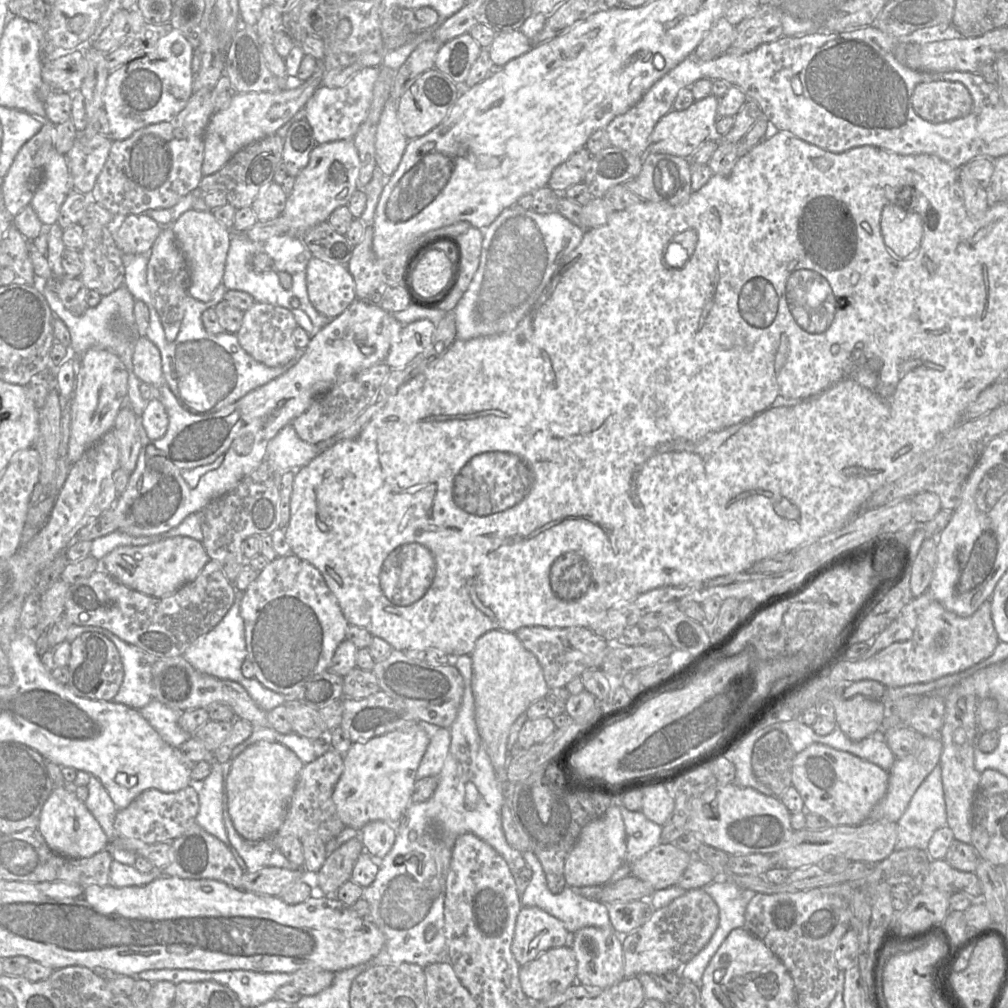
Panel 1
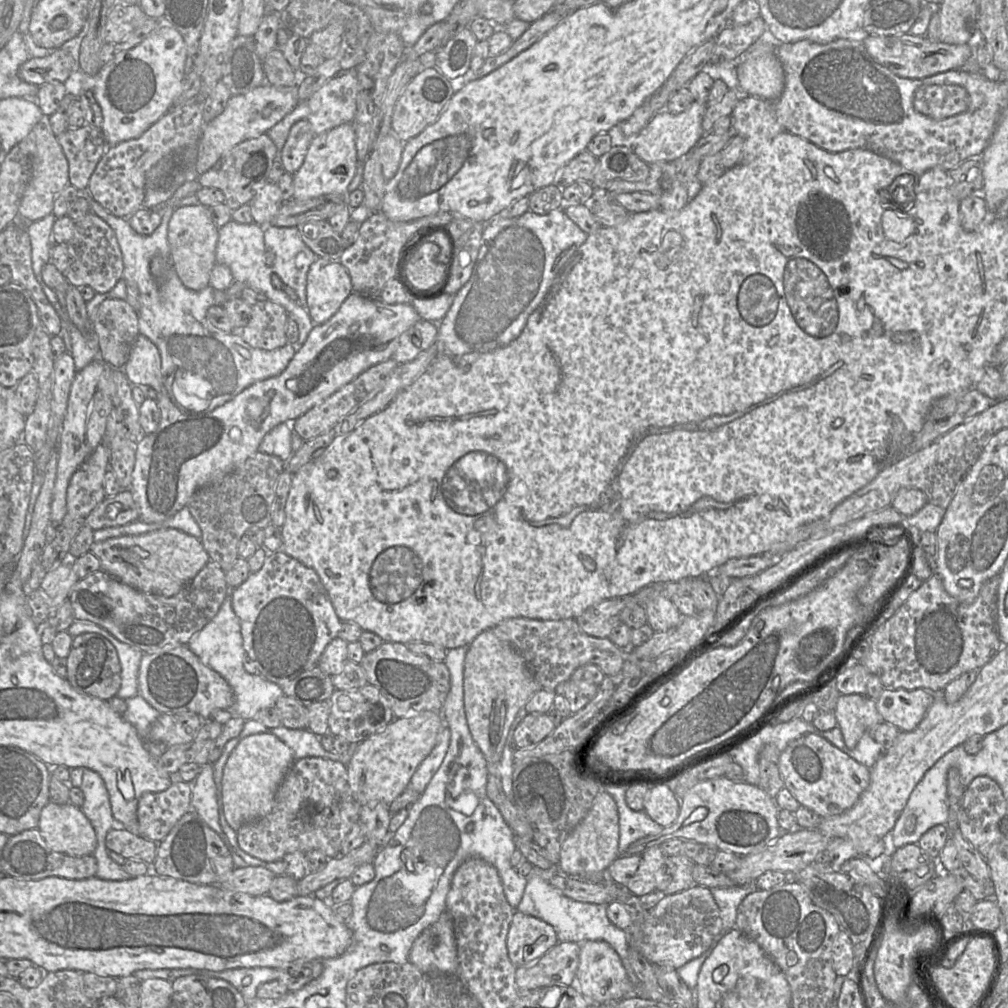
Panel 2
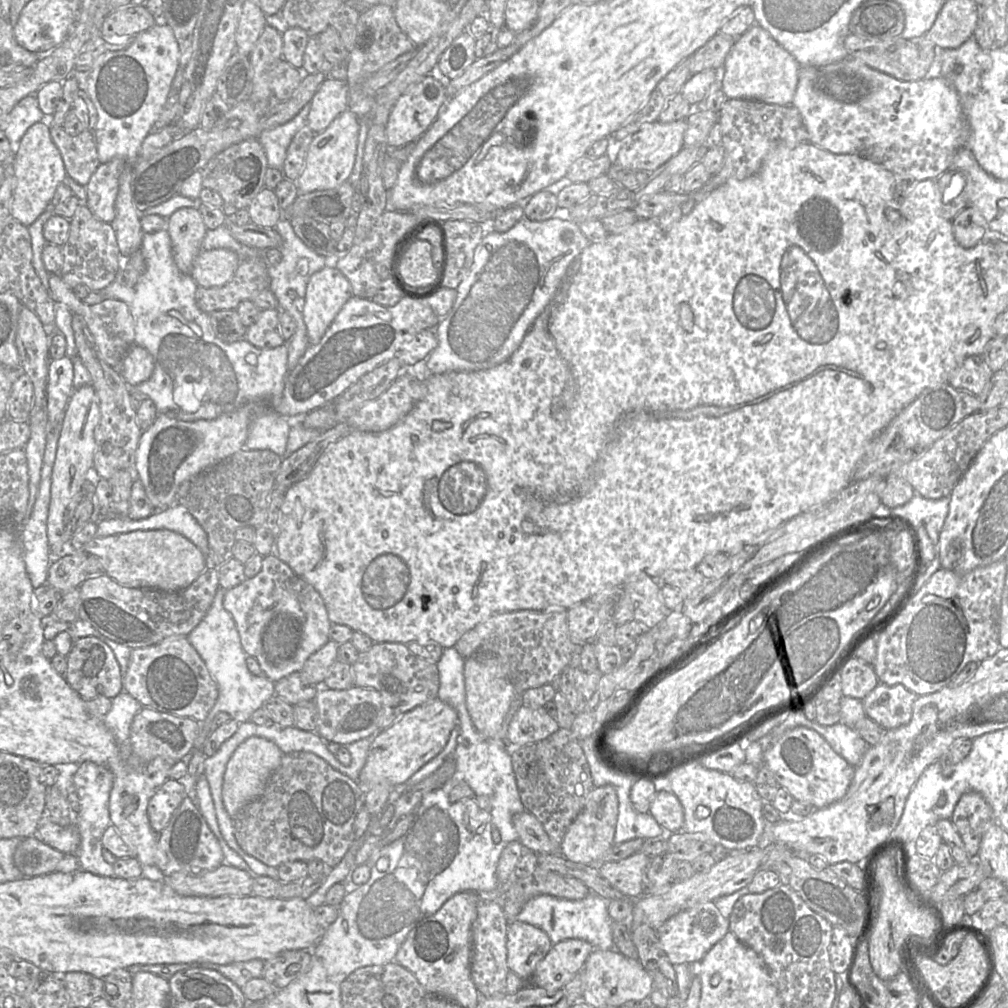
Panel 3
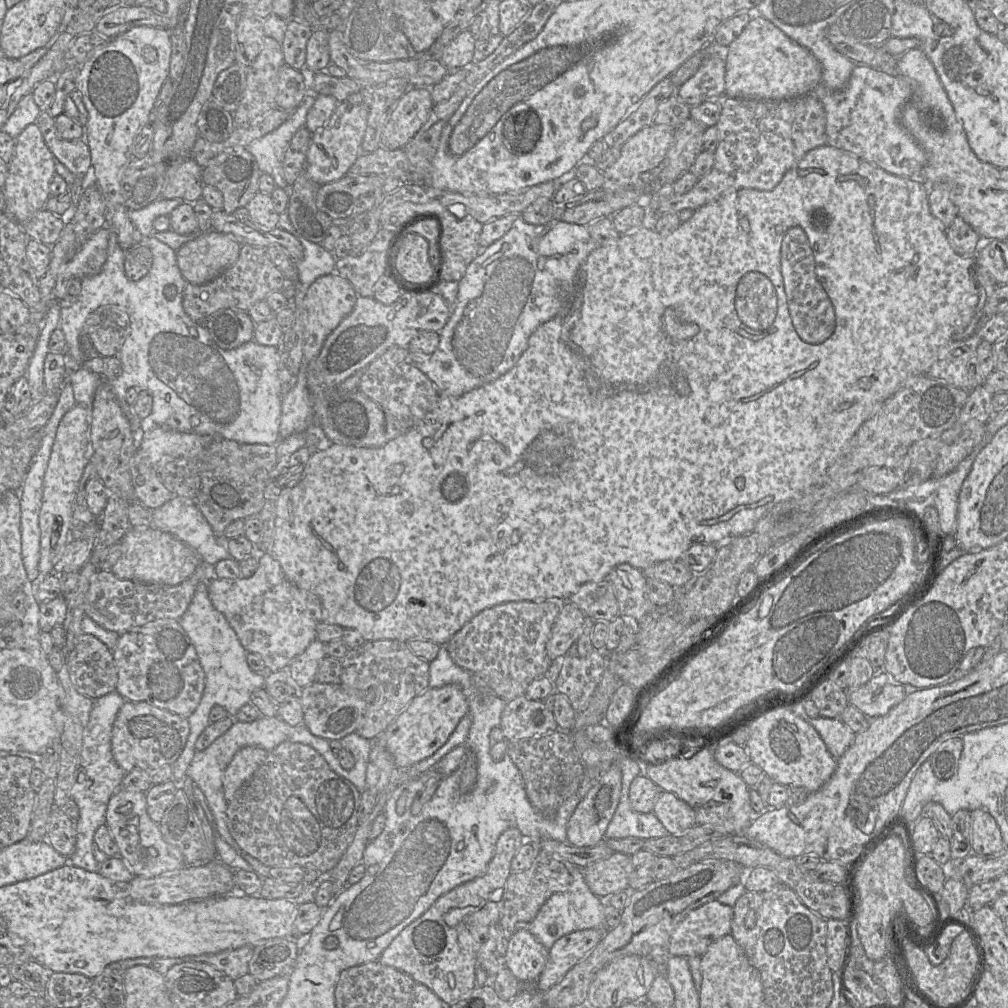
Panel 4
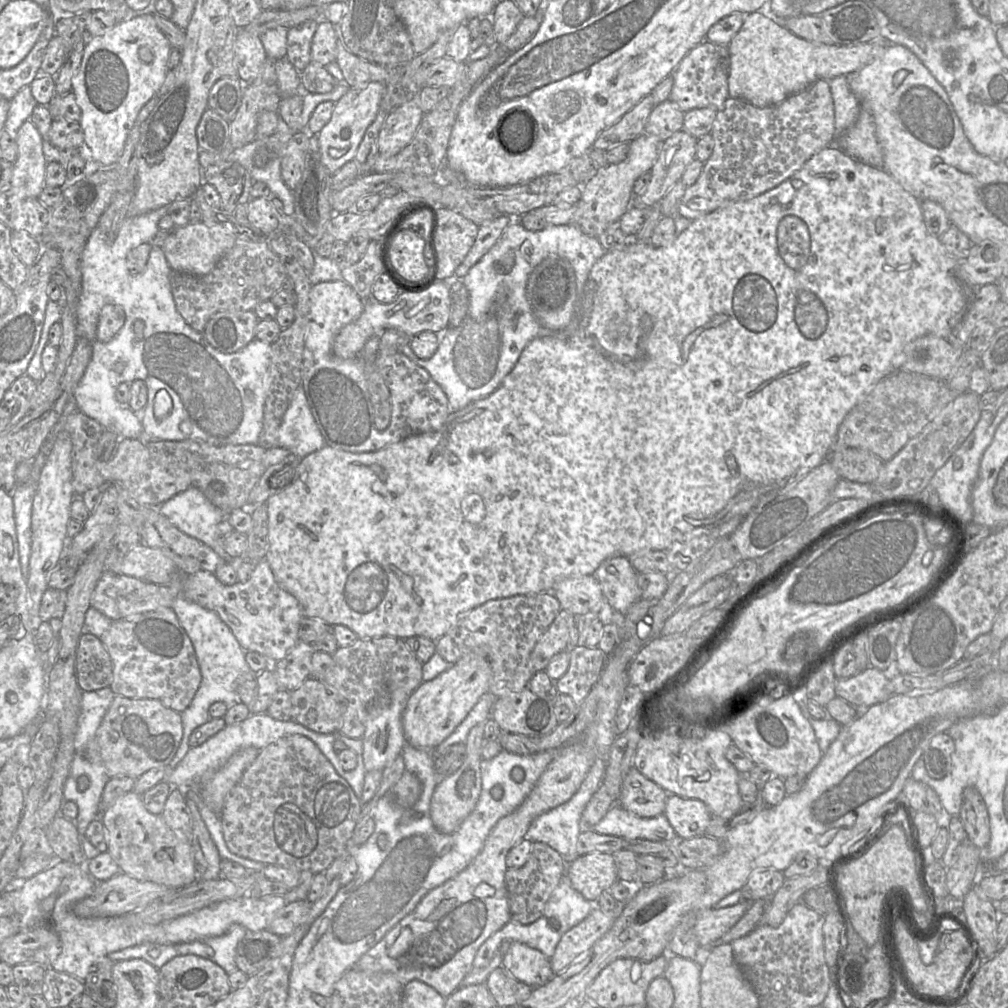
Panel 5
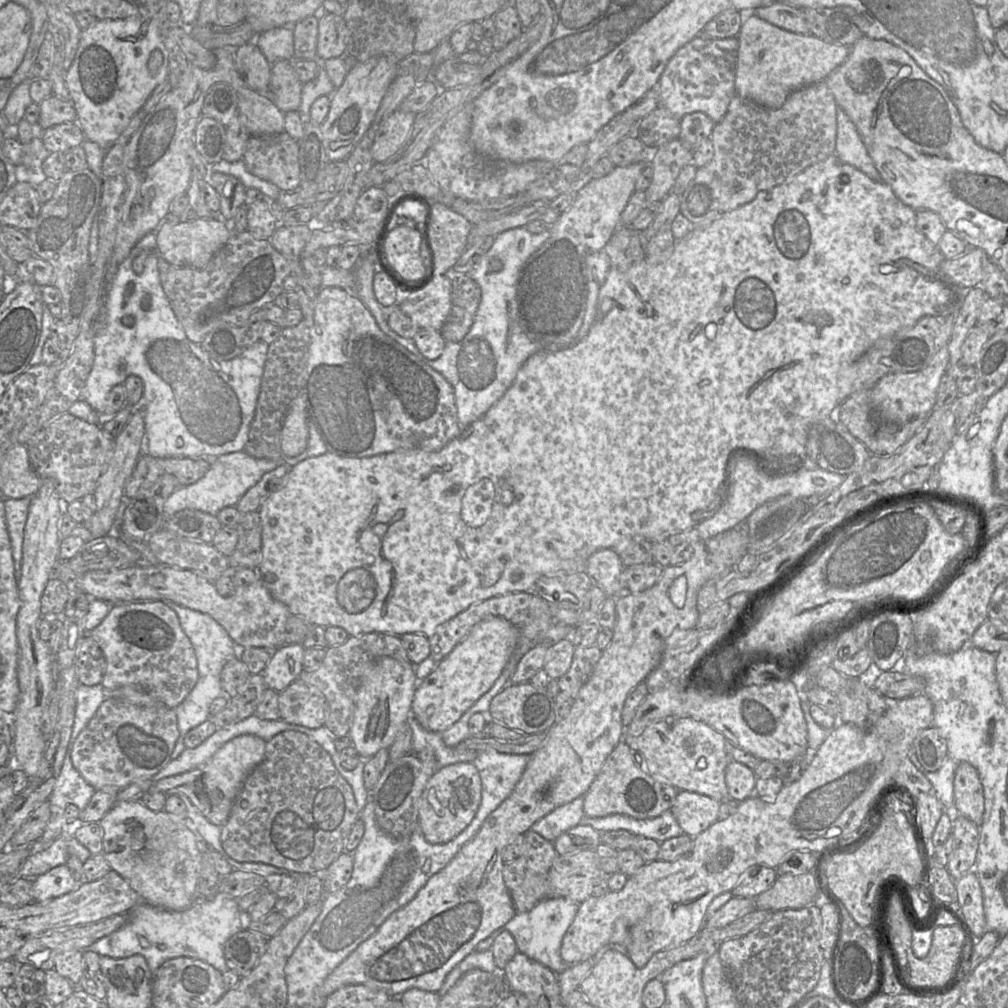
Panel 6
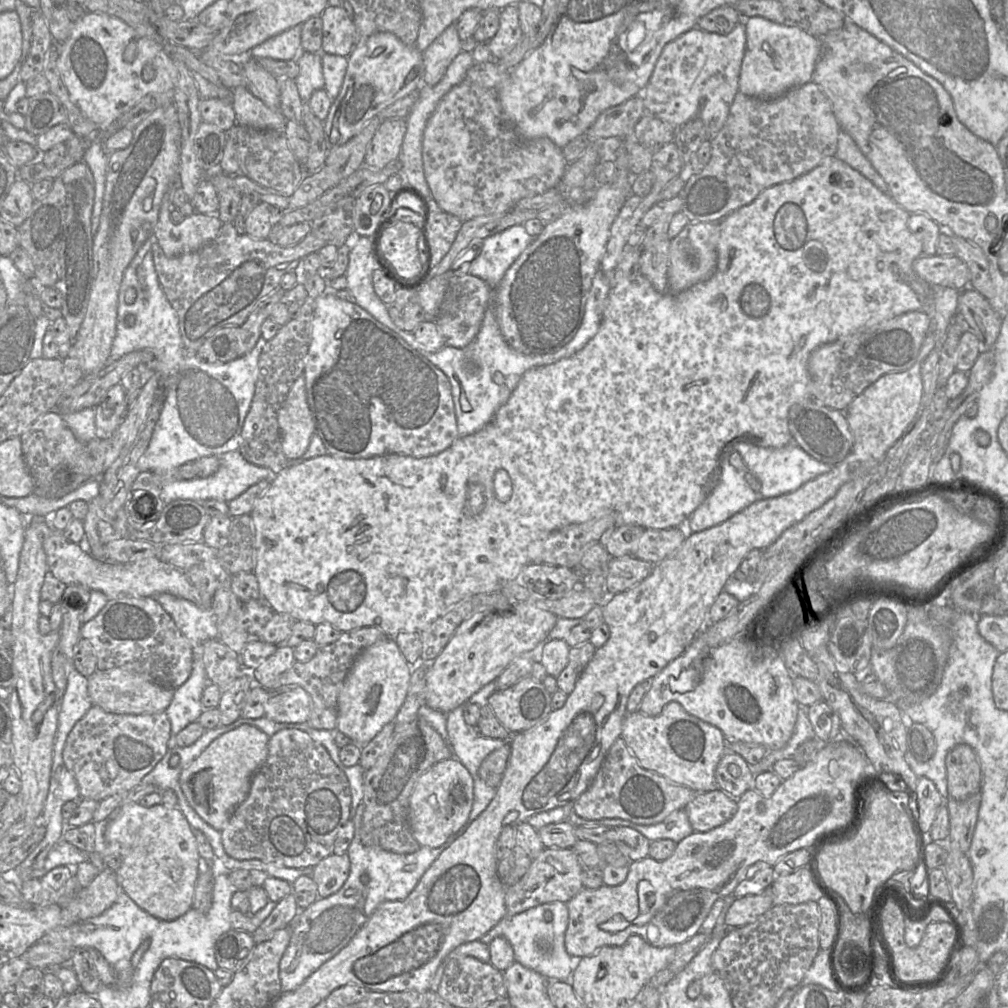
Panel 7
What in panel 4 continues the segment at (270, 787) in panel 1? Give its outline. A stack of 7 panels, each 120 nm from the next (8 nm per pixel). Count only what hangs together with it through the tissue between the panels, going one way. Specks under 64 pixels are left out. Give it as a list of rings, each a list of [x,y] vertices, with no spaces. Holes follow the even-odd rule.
[[[246,747],[236,753],[227,767],[223,787],[225,800],[230,802],[236,792],[253,776],[266,760],[268,752],[258,747]]]

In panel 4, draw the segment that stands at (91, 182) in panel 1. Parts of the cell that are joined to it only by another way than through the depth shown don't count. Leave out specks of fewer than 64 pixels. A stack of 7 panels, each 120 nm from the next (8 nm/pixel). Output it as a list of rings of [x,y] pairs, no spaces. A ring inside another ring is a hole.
[[[41,111],[36,123],[54,157],[71,173],[83,176],[91,168],[91,154],[84,139],[68,141],[60,138],[55,127],[55,118],[48,111]]]

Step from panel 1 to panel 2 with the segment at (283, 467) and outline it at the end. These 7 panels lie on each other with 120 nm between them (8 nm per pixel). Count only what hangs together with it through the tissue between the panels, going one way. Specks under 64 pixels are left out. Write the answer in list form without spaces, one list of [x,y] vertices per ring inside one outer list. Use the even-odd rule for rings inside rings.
[[[281,423],[271,429],[262,439],[258,451],[276,456],[284,462],[297,451],[304,440],[294,433],[293,427]]]

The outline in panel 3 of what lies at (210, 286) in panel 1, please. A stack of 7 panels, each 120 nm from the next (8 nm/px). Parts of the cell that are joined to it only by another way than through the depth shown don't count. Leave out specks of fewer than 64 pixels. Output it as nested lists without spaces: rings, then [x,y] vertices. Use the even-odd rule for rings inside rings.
[[[183,207],[167,219],[174,261],[179,270],[190,275],[193,262],[202,251],[202,241],[207,232],[202,216],[195,207]]]

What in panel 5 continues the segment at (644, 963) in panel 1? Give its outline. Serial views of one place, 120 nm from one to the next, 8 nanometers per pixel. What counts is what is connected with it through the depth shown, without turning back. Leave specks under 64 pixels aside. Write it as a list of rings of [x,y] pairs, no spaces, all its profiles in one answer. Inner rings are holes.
[[[741,902],[728,907],[714,907],[700,911],[695,917],[694,935],[700,946],[708,946],[729,931],[744,915],[750,902]]]

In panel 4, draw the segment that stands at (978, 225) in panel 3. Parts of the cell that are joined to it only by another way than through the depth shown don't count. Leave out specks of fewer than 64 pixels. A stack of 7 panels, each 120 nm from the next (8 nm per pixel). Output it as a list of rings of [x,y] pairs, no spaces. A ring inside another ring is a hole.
[[[960,216],[946,229],[946,235],[954,252],[965,258],[975,258],[977,250],[992,240],[981,238]]]

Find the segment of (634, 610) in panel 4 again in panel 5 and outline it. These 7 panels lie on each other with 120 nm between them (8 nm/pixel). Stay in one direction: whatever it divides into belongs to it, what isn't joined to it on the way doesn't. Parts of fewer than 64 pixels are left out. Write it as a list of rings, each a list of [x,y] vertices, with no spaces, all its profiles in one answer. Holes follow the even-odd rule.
[[[618,555],[604,560],[593,575],[601,585],[606,607],[625,614],[641,599],[638,572],[627,556]]]

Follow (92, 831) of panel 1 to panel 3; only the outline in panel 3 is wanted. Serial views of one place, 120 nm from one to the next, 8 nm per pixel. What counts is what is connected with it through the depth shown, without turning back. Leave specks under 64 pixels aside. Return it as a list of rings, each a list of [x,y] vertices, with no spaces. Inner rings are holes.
[[[44,815],[39,822],[37,836],[48,846],[66,854],[74,854],[81,838],[75,824],[60,826]]]

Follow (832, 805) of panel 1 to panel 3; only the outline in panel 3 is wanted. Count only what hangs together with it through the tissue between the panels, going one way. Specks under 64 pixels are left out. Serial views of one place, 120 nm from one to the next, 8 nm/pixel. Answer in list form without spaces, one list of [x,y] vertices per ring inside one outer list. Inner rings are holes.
[[[798,726],[779,737],[764,753],[764,764],[795,800],[809,803],[816,809],[843,798],[855,774],[855,767],[837,754],[824,737],[804,726]]]

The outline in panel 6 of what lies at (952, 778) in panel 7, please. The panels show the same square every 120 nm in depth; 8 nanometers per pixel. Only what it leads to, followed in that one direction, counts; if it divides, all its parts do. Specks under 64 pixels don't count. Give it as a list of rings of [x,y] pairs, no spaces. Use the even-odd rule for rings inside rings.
[[[961,762],[954,774],[954,805],[959,814],[980,826],[984,814],[984,791],[977,769]]]

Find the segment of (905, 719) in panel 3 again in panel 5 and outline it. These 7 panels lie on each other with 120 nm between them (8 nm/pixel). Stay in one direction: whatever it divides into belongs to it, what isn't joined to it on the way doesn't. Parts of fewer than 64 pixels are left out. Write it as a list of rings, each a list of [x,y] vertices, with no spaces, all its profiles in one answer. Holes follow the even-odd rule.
[[[871,666],[849,678],[837,679],[835,692],[857,708],[859,714],[892,696],[889,679],[883,671]]]

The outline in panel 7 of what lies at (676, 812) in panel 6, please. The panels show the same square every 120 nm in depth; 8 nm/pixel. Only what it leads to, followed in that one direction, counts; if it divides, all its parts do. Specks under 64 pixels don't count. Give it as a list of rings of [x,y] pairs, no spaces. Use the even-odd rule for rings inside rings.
[[[722,789],[696,793],[685,806],[694,832],[708,832],[727,822],[737,811],[737,799]]]

